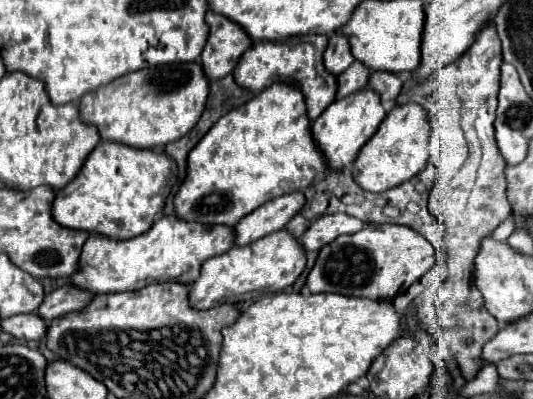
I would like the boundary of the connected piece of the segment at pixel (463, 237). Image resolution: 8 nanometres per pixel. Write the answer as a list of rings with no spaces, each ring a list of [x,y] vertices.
[[[490,23],[490,29],[482,29],[478,41],[460,57],[458,79],[462,99],[462,127],[468,141],[468,159],[462,169],[448,181],[436,181],[430,195],[430,211],[436,219],[446,221],[446,241],[450,247],[448,255],[448,279],[432,297],[422,297],[416,303],[420,321],[428,325],[432,335],[444,335],[456,353],[458,365],[466,379],[474,379],[482,365],[482,347],[498,333],[498,321],[488,313],[482,301],[482,293],[474,281],[474,259],[480,253],[480,243],[492,235],[492,231],[510,215],[510,203],[506,197],[504,159],[494,137],[494,113],[498,107],[500,91],[500,41]]]

